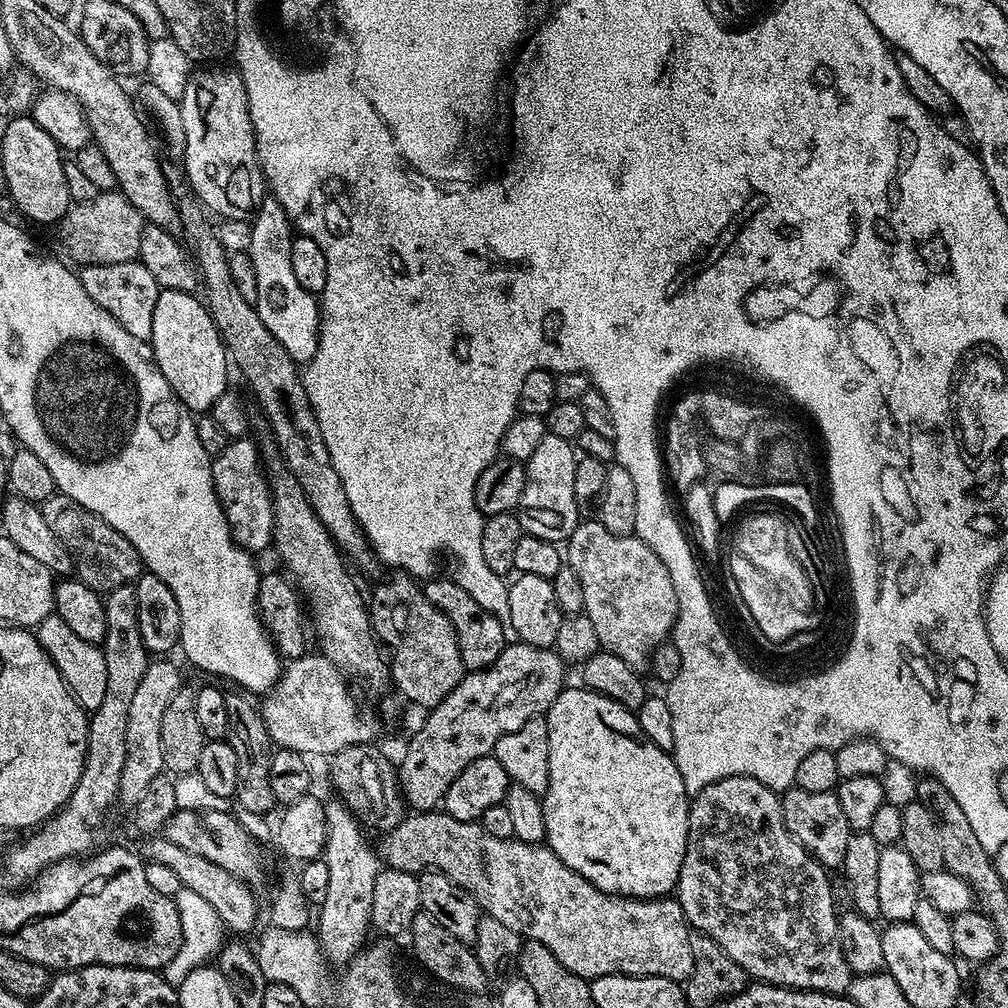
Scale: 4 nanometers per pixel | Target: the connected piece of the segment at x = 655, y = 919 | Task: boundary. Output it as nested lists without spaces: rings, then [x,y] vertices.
[[[443,810],[405,815],[403,822],[394,826],[394,830],[383,833],[381,840],[384,841],[378,844],[378,852],[387,867],[413,874],[419,874],[425,869],[442,873],[458,886],[462,886],[462,890],[470,893],[487,915],[498,918],[498,922],[502,922],[505,926],[510,926],[510,930],[517,932],[524,940],[542,942],[542,946],[546,946],[546,950],[550,950],[550,954],[554,954],[554,958],[558,958],[558,962],[562,962],[562,966],[566,966],[566,970],[578,974],[584,980],[591,982],[599,976],[657,976],[658,978],[684,982],[687,981],[688,976],[694,970],[694,950],[690,950],[690,925],[687,918],[684,917],[679,899],[638,900],[630,896],[612,896],[608,892],[598,890],[586,878],[582,878],[582,874],[570,870],[570,866],[566,866],[566,862],[562,862],[562,858],[558,858],[558,854],[554,854],[552,849],[544,844],[527,844],[515,838],[511,840],[490,838],[490,834],[486,834],[480,829],[479,823],[462,822]]]

